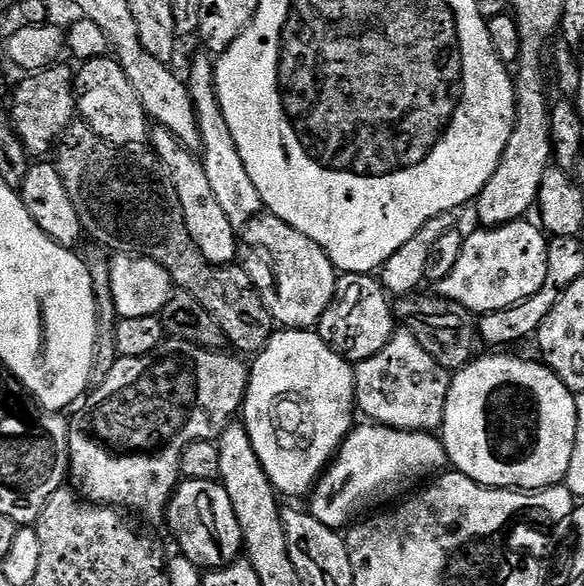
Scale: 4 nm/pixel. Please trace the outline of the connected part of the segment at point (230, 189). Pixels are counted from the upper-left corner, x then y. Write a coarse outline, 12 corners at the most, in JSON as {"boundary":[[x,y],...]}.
{"boundary":[[213,58],[188,74],[204,173],[228,221],[264,208],[240,161],[214,84]]}

